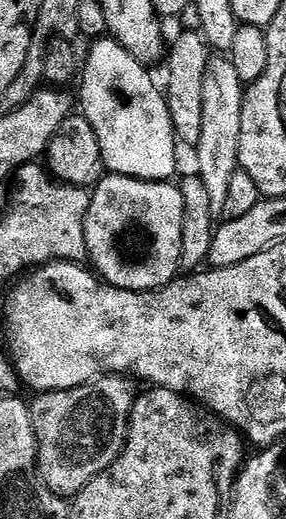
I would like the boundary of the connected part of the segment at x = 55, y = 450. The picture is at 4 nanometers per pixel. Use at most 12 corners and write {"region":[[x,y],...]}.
{"region":[[106,375],[29,412],[37,471],[76,496],[116,461],[139,391]]}

